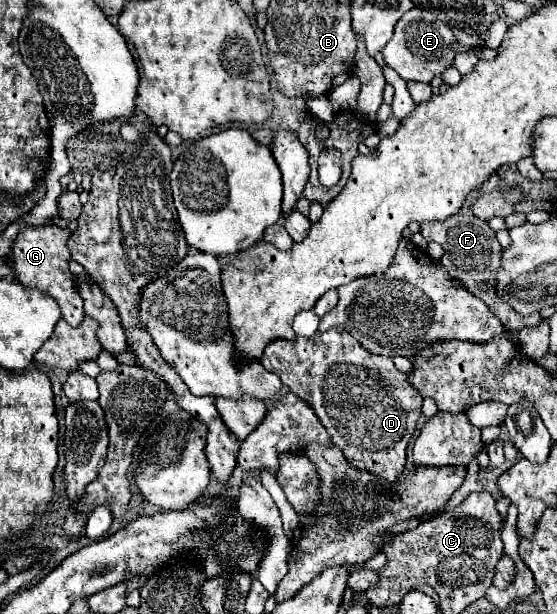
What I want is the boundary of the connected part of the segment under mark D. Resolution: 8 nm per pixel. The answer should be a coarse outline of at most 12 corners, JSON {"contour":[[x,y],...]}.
{"contour":[[334,326],[260,362],[342,428],[352,466],[404,472],[422,398]]}

